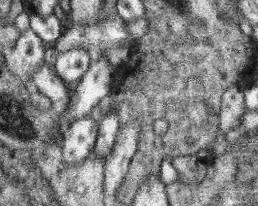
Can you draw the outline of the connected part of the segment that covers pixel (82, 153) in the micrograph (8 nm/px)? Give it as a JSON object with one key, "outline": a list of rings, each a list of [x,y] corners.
{"outline":[[[90,117],[78,119],[67,127],[64,132],[61,158],[67,168],[85,161],[92,155],[99,131],[99,121]]]}

